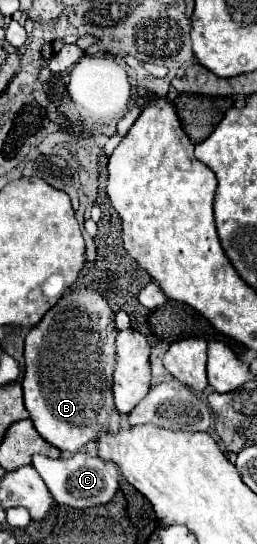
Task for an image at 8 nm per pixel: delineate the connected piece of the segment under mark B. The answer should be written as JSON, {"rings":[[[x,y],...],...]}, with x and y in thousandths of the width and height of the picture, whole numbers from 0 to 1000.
{"rings":[[[374,518],[327,533],[280,533],[249,540],[210,566],[140,596],[101,618],[101,688],[93,688],[93,743],[117,757],[132,787],[171,801],[179,813],[233,824],[241,831],[304,831],[342,813],[381,813],[397,794],[459,794],[467,761],[436,735],[436,680],[444,680],[444,574],[420,563],[412,518]]]}

